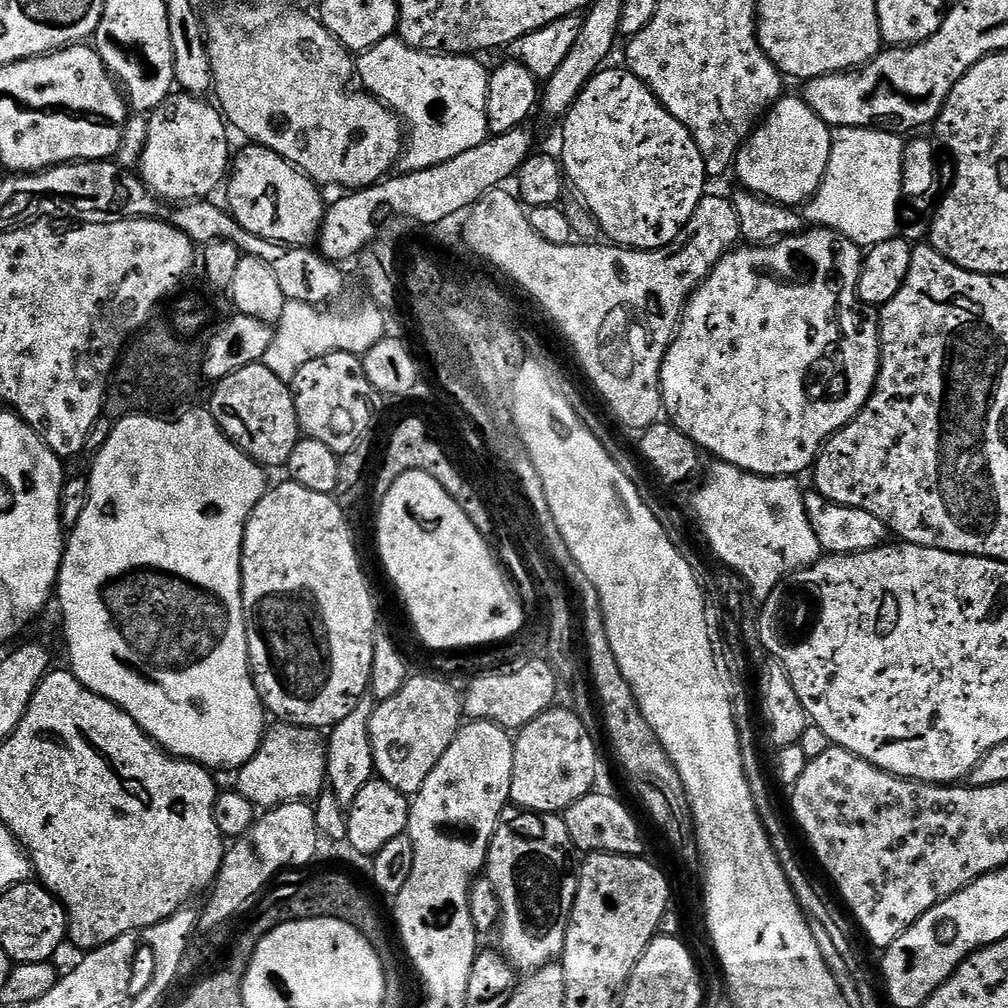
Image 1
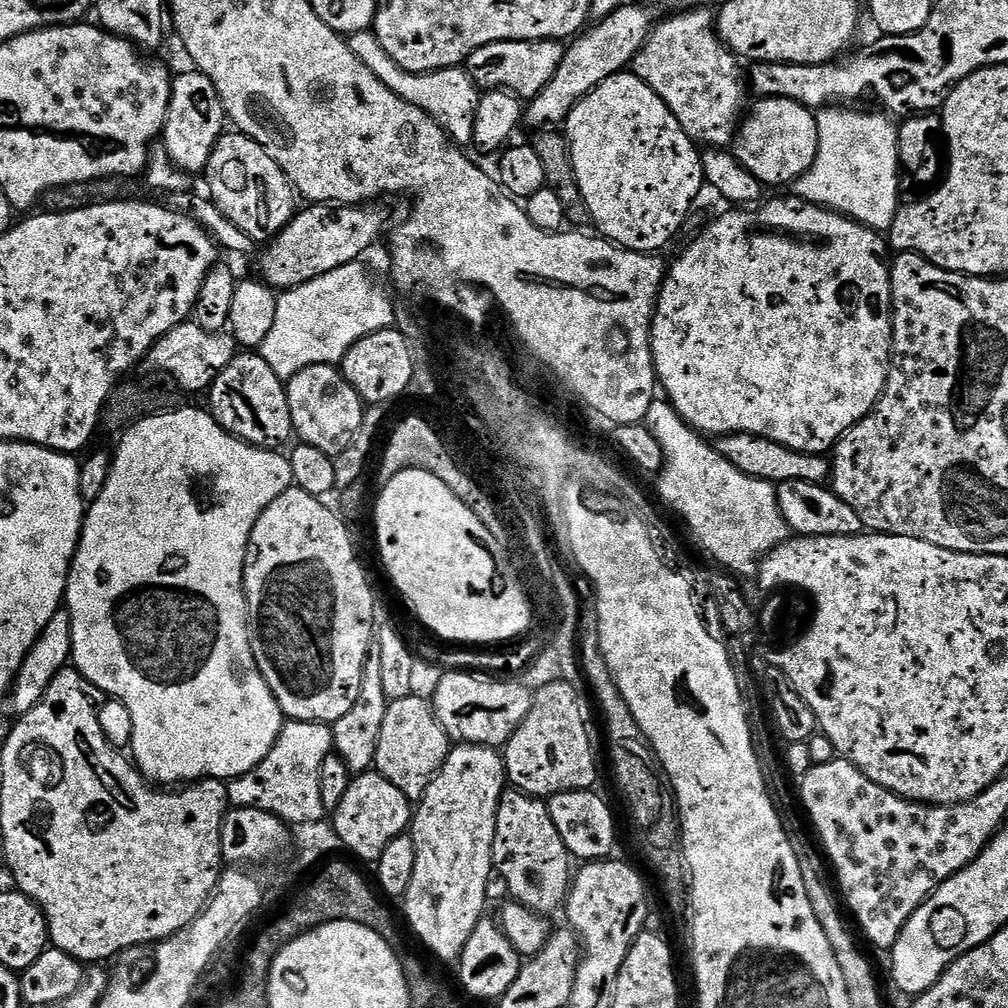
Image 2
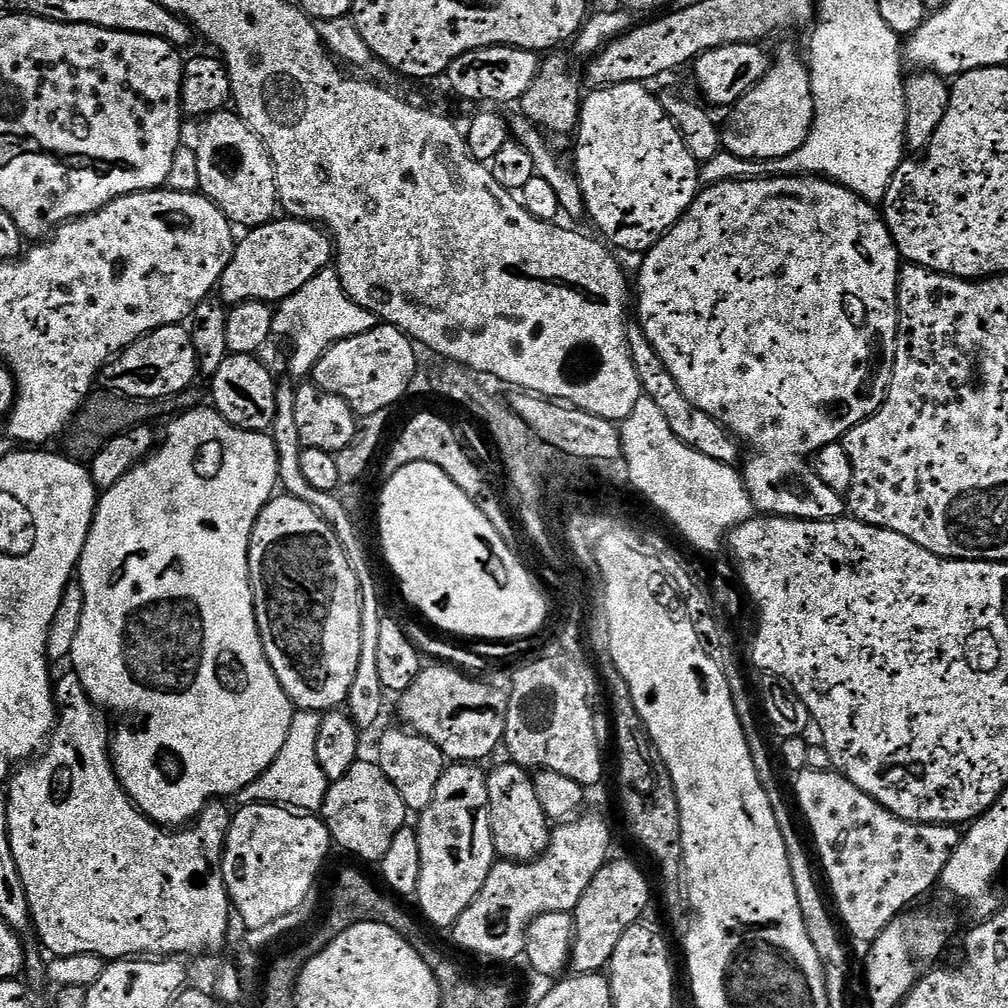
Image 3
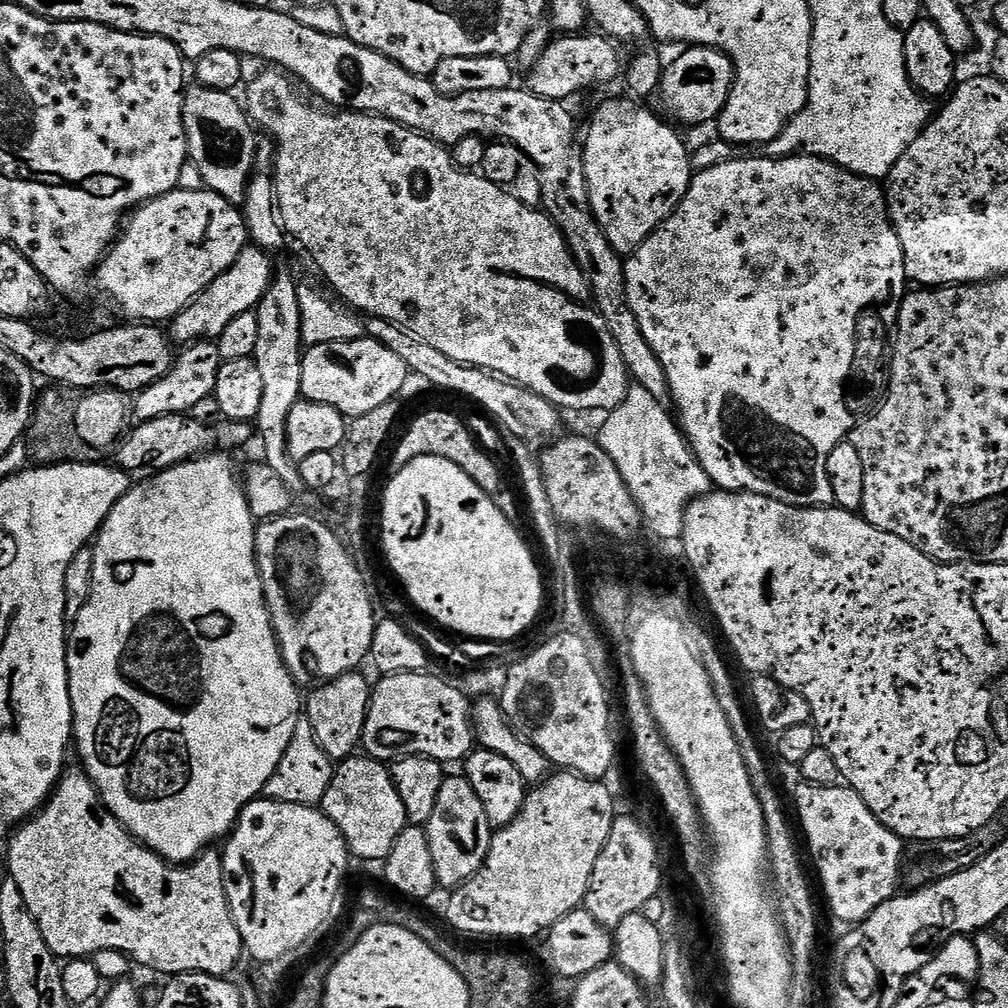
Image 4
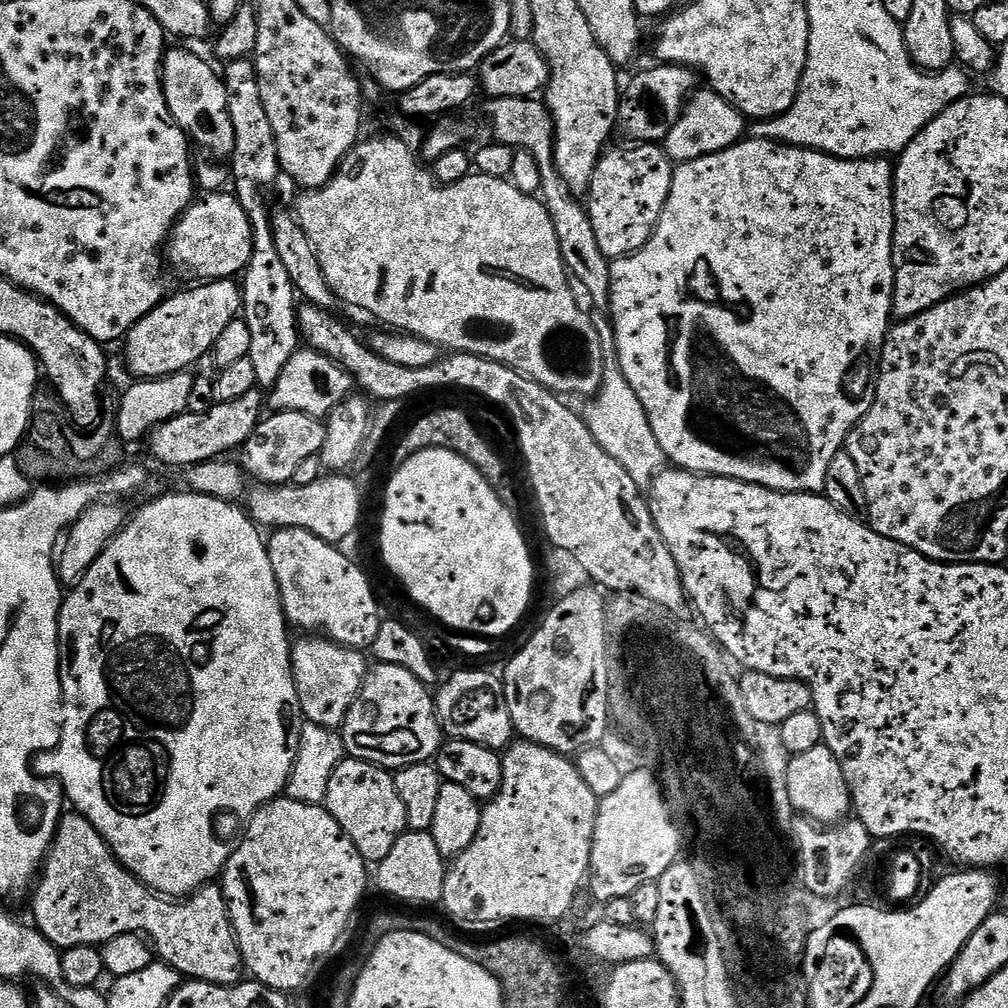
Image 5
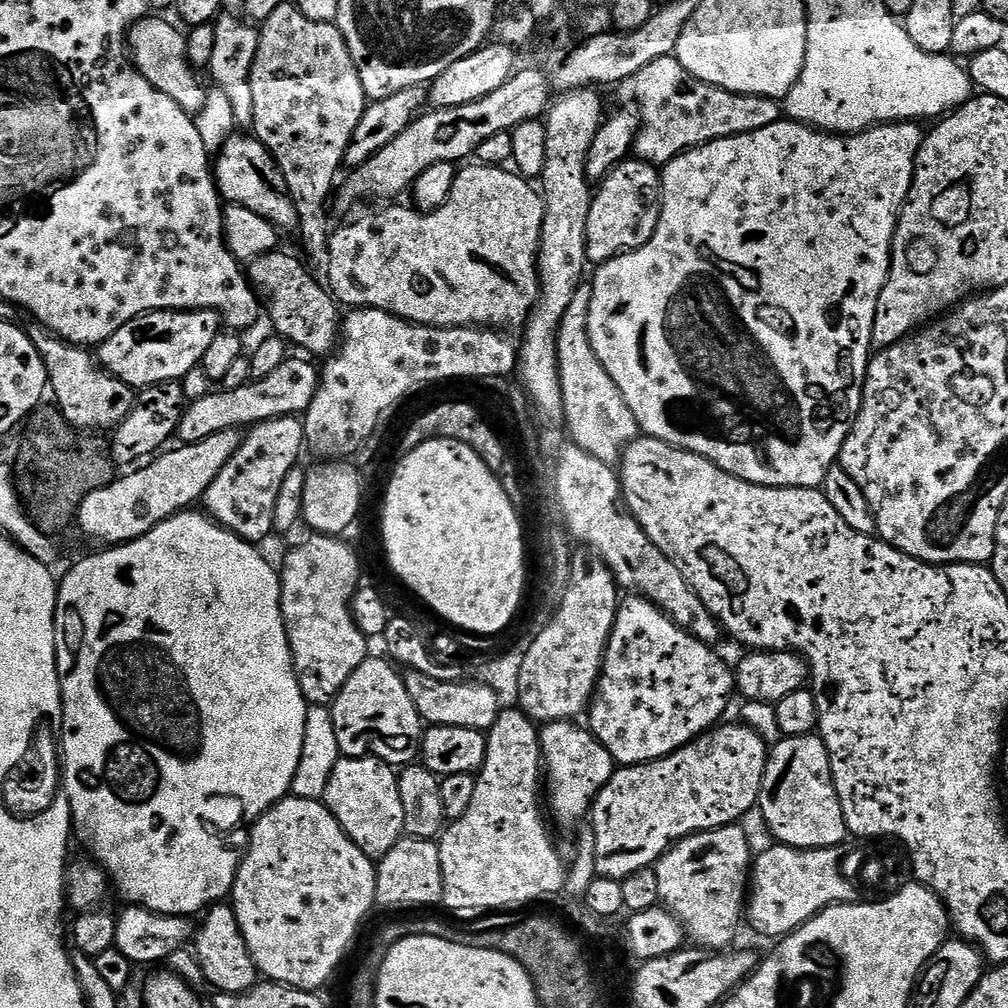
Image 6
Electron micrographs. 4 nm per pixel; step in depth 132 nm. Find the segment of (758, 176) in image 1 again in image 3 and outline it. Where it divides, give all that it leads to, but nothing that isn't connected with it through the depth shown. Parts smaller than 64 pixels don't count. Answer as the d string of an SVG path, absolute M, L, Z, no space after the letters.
M792 52L777 55L760 85L732 105L728 121L722 124L722 144L731 155L743 160L777 160L794 154L804 145L812 129L814 102L812 73L801 60Z

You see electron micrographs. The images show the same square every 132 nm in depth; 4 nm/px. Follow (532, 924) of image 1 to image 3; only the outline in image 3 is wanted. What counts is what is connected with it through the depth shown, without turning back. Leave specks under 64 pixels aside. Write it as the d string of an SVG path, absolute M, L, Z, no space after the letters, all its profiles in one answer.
M505 762L497 766L493 772L487 773L488 777L488 812L491 814L490 826L492 837L496 847L497 857L517 862L527 862L541 856L552 841L553 829L550 827L548 815L542 808L542 802L538 800L536 782L533 773L520 765Z

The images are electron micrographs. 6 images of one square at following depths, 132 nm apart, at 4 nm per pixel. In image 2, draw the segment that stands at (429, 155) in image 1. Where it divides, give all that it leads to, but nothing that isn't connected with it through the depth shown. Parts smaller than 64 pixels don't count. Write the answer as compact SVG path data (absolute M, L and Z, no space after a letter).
M375 31L356 32L347 37L350 50L358 54L360 61L377 76L383 84L394 94L398 94L406 102L418 106L430 118L434 118L440 124L441 128L452 137L453 141L460 146L472 144L474 138L474 114L478 110L482 92L476 87L476 84L468 76L463 67L443 68L437 72L411 72L402 70L390 54L382 48L382 42L378 42Z

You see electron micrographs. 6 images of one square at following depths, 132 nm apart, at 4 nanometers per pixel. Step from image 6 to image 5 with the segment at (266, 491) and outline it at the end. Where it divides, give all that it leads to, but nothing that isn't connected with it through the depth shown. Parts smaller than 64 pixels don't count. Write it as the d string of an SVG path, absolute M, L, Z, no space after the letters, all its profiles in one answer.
M272 412L261 419L260 425L244 443L243 471L261 484L287 485L301 462L306 462L306 458L311 456L319 456L324 438L323 419L301 412Z

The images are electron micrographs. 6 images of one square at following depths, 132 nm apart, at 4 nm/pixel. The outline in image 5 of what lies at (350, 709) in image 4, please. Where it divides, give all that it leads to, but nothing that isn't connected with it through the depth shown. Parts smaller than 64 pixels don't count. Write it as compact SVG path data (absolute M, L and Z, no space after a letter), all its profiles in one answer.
M302 636L302 639L292 644L291 662L295 690L298 691L300 711L307 723L333 730L339 729L343 725L346 714L350 710L354 698L360 692L368 673L370 663L368 664L365 656L367 658L367 655L359 649L336 644L324 636Z

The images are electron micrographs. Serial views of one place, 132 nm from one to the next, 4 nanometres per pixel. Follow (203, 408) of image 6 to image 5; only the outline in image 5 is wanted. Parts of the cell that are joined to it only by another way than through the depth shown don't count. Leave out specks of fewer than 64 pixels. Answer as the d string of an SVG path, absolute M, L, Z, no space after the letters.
M307 346L301 347L278 374L278 380L267 393L266 404L272 412L301 412L317 418L326 418L349 396L353 395L352 375L321 352Z

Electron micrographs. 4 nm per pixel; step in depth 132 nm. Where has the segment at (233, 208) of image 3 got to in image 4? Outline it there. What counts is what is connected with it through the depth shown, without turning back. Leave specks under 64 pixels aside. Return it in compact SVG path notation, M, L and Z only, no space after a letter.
M189 87L184 93L184 129L188 135L191 163L196 163L207 191L218 193L231 204L243 205L244 191L248 189L248 180L256 168L257 129L245 105L241 101L239 104L231 91L195 87Z

